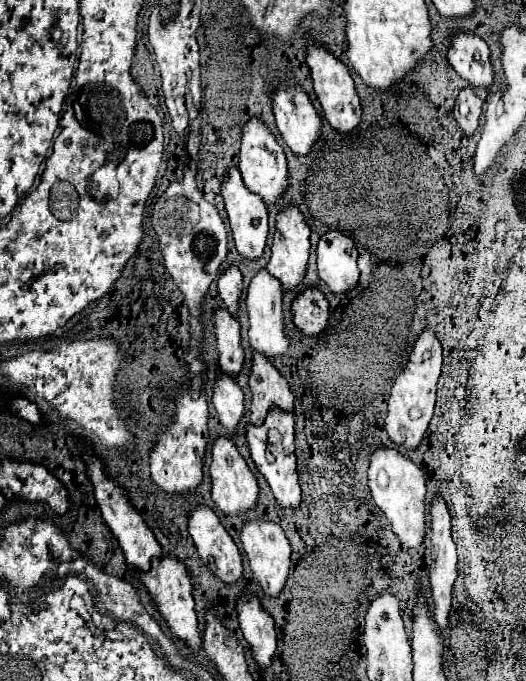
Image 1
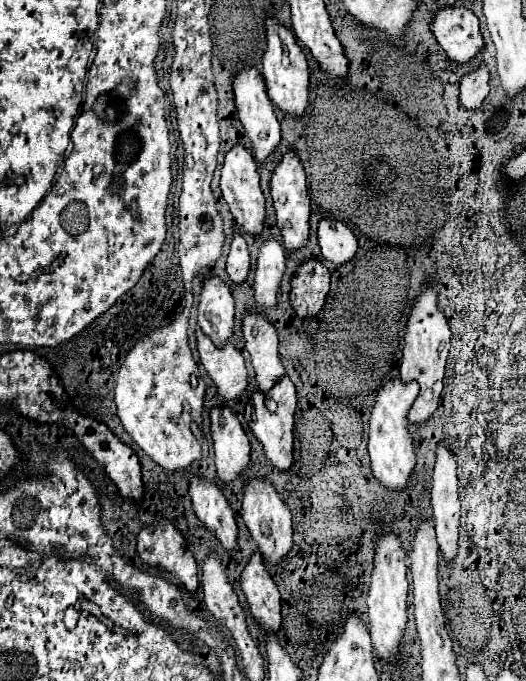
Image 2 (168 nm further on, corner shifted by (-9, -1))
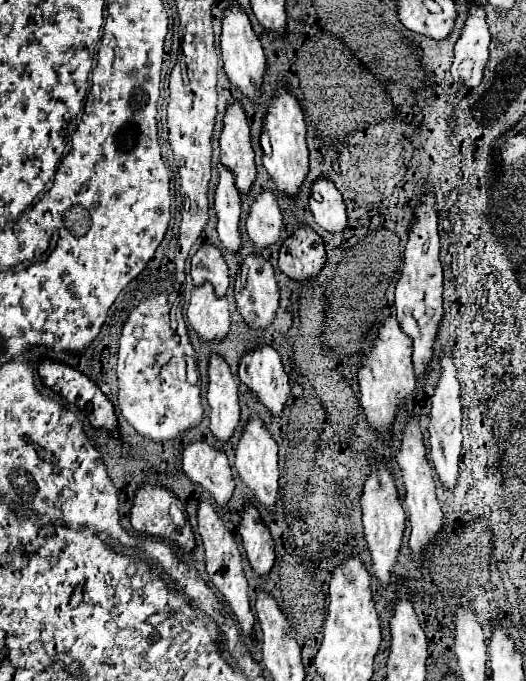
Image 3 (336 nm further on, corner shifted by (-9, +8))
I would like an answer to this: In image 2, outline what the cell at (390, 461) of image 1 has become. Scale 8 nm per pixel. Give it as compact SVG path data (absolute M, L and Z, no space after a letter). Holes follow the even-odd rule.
M389 379L377 393L371 419L369 419L369 457L371 457L371 469L375 479L385 487L393 491L405 491L411 485L411 477L417 465L417 457L413 451L413 439L407 431L407 411L413 405L413 401L419 395L419 385L415 383L403 383L401 379Z

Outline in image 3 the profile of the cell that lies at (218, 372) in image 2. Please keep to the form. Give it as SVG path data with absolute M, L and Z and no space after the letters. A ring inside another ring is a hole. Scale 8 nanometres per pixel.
M203 282L201 286L193 286L187 306L187 318L203 340L221 340L227 336L231 324L227 298L217 296L215 288L207 282Z

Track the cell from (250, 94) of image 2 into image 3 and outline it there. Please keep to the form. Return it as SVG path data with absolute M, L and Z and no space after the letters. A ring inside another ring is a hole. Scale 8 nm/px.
M233 2L223 10L223 20L221 20L221 58L223 58L223 66L225 72L231 80L231 84L235 88L239 88L247 98L255 100L259 96L259 88L263 82L263 74L265 74L265 54L261 48L259 38L255 36L251 22L245 14L245 10Z

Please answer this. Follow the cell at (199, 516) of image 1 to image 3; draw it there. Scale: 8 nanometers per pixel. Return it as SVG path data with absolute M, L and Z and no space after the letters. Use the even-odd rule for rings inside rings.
M197 440L183 450L183 472L219 504L227 504L233 494L233 476L223 450L211 446L207 440Z

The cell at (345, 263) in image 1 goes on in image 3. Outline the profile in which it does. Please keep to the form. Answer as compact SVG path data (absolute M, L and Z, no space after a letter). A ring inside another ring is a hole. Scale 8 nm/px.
M323 176L311 184L309 208L315 216L315 222L327 232L341 232L347 224L347 212L341 192L331 180Z

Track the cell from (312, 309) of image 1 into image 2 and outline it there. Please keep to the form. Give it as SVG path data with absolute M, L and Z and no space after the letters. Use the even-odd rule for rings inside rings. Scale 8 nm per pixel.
M319 261L301 265L291 281L291 307L297 317L313 319L329 295L329 271Z

